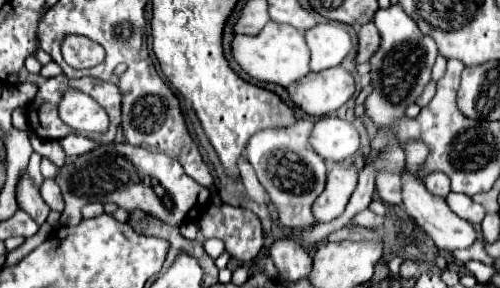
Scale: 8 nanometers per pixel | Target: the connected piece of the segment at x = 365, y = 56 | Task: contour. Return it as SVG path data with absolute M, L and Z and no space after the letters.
M367 23L367 25L363 25L361 29L359 29L359 33L357 33L357 37L359 37L359 47L357 47L357 55L355 55L355 61L357 63L367 63L369 61L369 57L377 51L377 47L379 47L379 33L377 33L377 29L375 29L375 25L373 23Z

